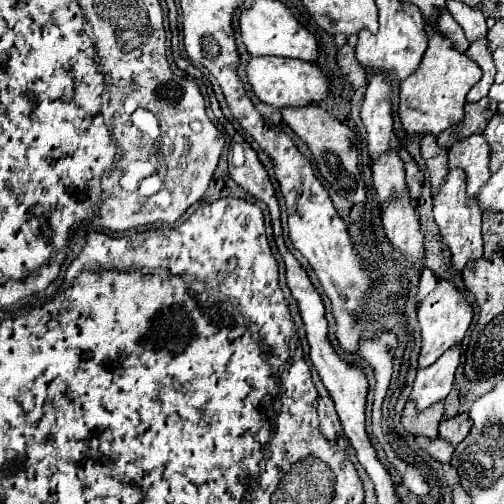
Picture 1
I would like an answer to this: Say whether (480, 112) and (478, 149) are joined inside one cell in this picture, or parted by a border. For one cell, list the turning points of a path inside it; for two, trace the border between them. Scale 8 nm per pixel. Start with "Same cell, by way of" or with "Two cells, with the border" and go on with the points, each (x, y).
Two cells, with the border (447, 149), (450, 149), (454, 144), (456, 144), (456, 142), (460, 142), (460, 140), (467, 140), (470, 136), (473, 136), (474, 134), (483, 134)

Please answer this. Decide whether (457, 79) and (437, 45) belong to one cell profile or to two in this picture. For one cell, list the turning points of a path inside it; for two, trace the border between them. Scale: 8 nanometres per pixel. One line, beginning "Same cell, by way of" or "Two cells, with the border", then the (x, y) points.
Same cell, by way of (457, 74)

